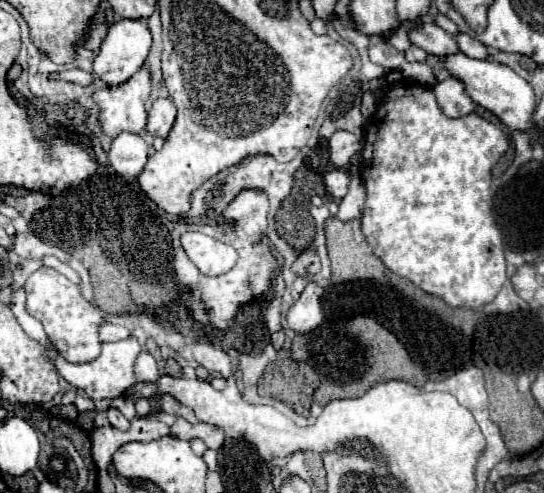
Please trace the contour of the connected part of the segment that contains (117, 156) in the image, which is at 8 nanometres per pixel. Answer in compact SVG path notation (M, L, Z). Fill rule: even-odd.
M121 133L113 139L109 161L123 177L139 177L149 159L149 147L137 133Z

